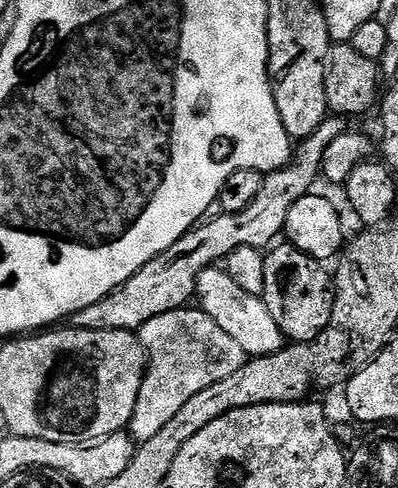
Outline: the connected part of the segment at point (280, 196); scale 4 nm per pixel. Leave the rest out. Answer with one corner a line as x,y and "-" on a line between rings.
327,116
321,127
313,131
313,135
298,142
290,165
284,169
274,169
272,173
264,176
257,199
253,199
253,203
249,203
245,211
220,212
219,217
212,216
196,224
184,237
177,239
173,247
145,263
141,271
137,271
128,281
118,285
105,299
93,303
93,307
85,307
85,311
77,311
73,318
74,328
93,331
137,331
145,323
149,323
149,319
157,319
157,315
184,308
190,302
187,300
190,297
192,300
196,296
199,277
204,269
226,262
228,255
237,247
266,250
272,243
278,242
286,227
289,211
299,199
307,195
313,180
321,176
325,147
329,147
333,139
341,139
341,135
348,132
348,129
348,122
344,118

